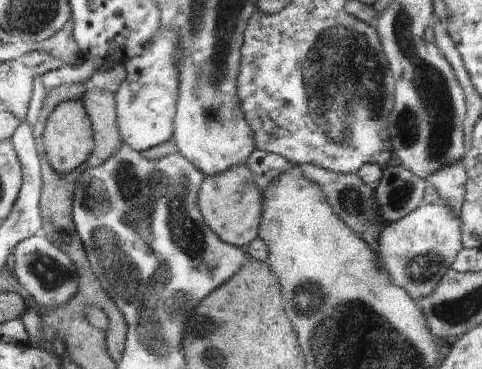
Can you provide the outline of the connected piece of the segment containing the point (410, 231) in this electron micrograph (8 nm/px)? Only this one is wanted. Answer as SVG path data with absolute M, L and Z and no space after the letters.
M443 201L420 204L399 221L384 223L378 238L377 257L390 275L393 285L404 289L413 299L429 295L451 269L455 256L464 248L462 223L458 215Z

